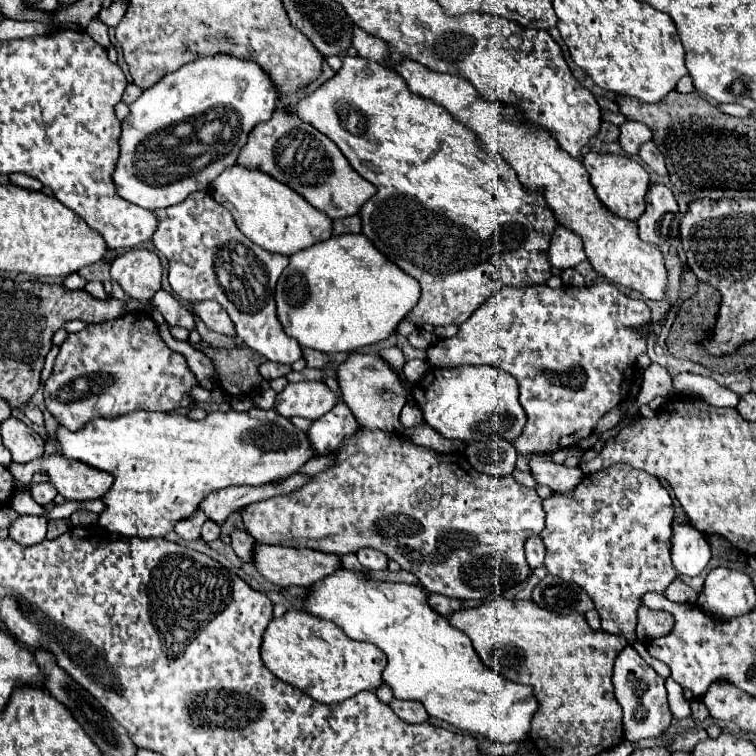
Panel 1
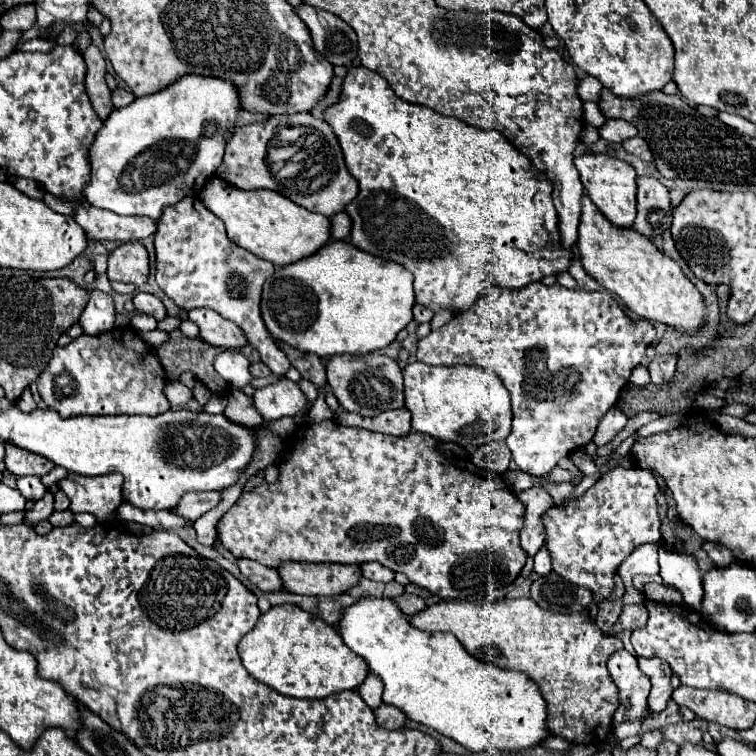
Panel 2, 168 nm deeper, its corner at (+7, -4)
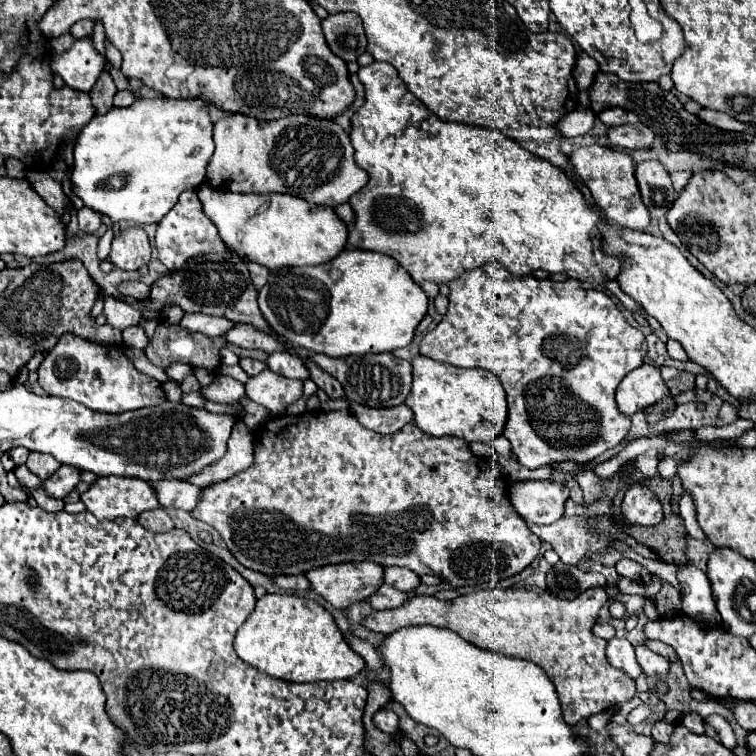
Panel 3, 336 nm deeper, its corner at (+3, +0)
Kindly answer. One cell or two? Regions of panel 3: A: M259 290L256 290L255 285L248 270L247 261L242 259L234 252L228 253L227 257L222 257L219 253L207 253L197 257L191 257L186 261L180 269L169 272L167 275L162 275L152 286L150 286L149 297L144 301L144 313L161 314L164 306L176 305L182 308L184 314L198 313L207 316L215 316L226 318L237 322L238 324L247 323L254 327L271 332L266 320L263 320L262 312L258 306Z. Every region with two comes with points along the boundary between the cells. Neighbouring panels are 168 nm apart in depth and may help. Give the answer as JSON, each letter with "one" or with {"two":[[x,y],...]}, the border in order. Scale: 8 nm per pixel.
{"A":"one"}

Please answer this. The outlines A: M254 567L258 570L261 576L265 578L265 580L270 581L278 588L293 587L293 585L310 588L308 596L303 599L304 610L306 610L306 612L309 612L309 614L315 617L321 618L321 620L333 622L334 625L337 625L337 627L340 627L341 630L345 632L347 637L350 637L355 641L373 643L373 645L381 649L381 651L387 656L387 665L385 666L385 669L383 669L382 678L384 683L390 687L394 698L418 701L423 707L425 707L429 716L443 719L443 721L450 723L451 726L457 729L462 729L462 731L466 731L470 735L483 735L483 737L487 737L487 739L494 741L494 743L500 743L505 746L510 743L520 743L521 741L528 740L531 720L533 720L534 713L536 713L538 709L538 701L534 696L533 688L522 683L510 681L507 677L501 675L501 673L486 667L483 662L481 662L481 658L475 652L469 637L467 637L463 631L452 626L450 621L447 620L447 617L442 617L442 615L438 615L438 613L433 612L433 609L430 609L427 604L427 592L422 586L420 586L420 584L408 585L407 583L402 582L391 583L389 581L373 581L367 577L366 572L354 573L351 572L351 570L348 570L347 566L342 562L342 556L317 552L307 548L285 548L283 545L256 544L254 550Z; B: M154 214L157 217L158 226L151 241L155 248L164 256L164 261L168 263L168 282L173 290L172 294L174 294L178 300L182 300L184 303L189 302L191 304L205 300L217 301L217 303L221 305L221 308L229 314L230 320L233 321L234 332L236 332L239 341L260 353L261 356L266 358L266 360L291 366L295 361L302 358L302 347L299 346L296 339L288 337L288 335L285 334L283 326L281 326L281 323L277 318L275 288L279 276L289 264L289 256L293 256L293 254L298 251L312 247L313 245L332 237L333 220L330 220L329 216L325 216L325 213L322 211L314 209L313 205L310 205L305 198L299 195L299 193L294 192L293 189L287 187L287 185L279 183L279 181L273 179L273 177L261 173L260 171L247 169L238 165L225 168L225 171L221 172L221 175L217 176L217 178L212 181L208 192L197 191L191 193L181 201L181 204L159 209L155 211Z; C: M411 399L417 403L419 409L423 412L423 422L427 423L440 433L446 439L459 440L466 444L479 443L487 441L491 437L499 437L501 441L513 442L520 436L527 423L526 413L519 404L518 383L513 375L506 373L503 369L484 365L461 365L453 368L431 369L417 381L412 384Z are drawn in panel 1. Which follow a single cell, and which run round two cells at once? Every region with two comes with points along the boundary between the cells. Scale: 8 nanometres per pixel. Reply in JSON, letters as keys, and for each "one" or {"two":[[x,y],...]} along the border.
{"A":{"two":[[346,566],[338,568],[331,574],[318,580],[310,589]]},"B":{"two":[[209,191],[210,195],[228,211],[236,226],[254,243],[270,252],[288,257]]},"C":"one"}

